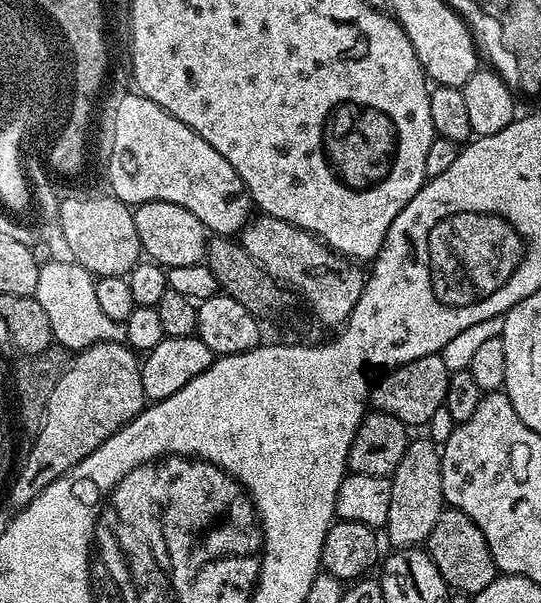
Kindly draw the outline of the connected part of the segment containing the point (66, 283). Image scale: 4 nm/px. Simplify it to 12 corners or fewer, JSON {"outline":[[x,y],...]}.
{"outline":[[79,263],[40,266],[34,297],[54,340],[77,353],[122,342]]}

